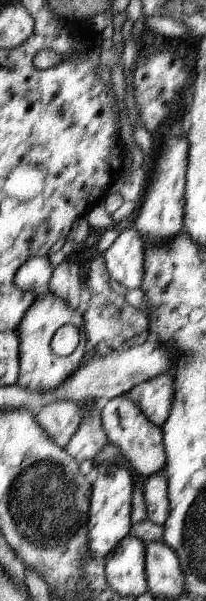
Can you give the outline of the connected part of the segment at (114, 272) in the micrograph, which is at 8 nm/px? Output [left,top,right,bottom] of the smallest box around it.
[103,228,146,290]

